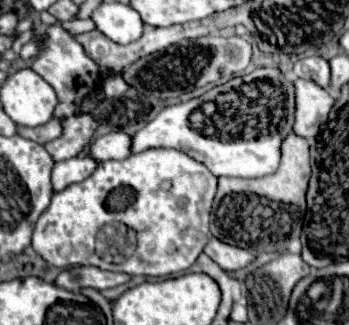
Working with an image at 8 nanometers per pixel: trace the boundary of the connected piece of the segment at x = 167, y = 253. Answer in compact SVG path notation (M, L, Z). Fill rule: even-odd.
M147 150L125 160L105 160L83 182L55 192L49 208L39 216L33 230L35 252L51 266L97 266L101 270L129 276L171 276L187 270L203 252L209 240L211 204L217 192L217 178L191 156L179 150Z

